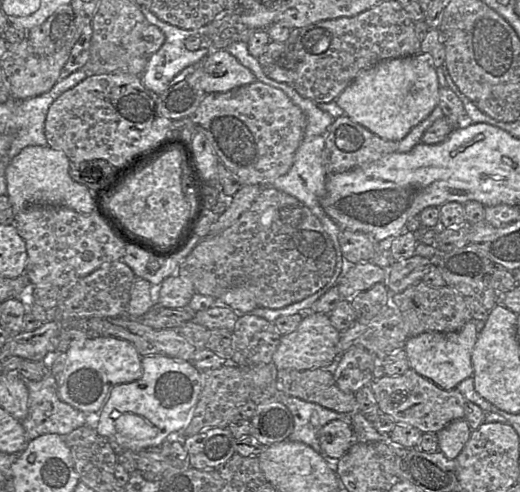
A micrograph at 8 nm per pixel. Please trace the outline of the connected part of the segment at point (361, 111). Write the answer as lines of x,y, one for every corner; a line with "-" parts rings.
419,52
386,59
361,71
335,102
354,122
384,140
399,142
438,105
439,88
436,68

